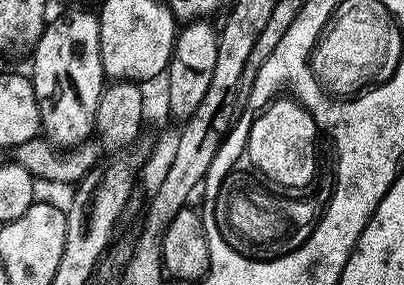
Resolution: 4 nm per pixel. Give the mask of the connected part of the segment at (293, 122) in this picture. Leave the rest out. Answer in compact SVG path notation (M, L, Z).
M284 97L273 98L253 117L256 119L248 126L246 158L265 174L269 183L277 182L272 184L288 192L300 192L316 174L316 122L305 103Z

